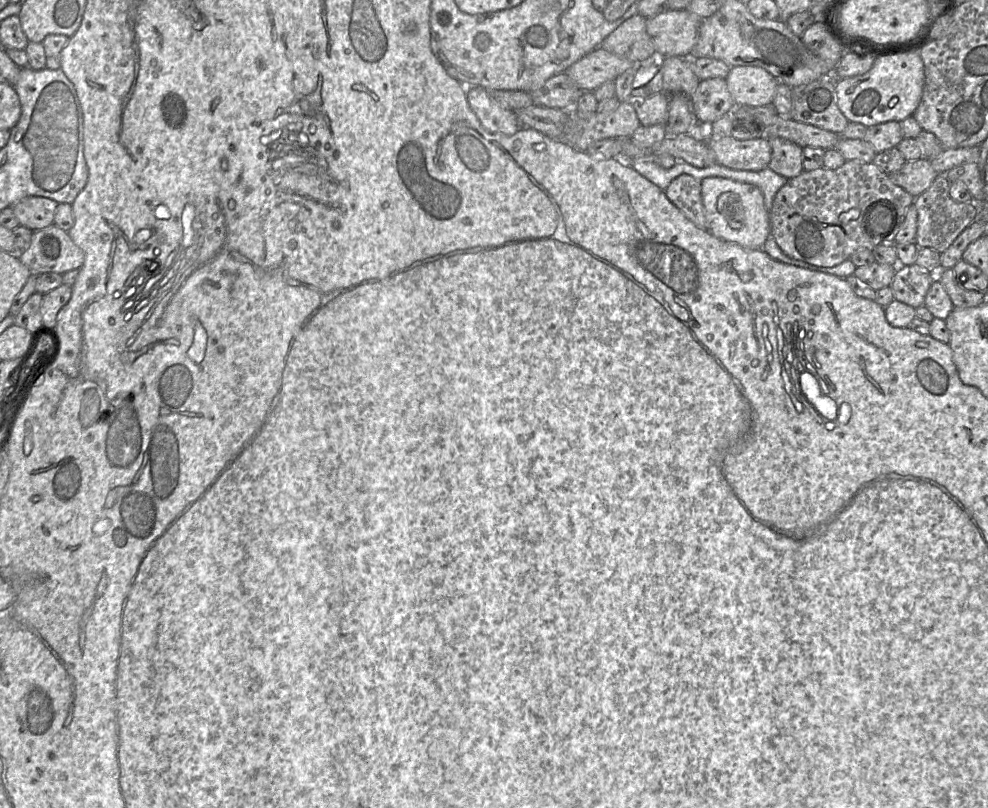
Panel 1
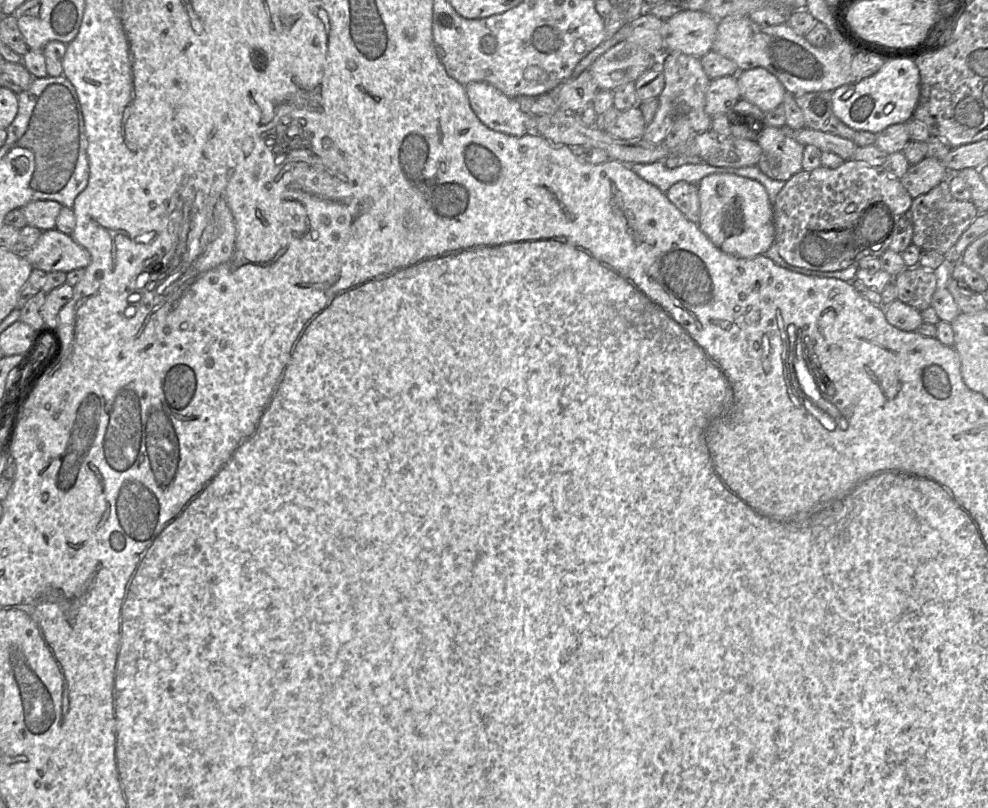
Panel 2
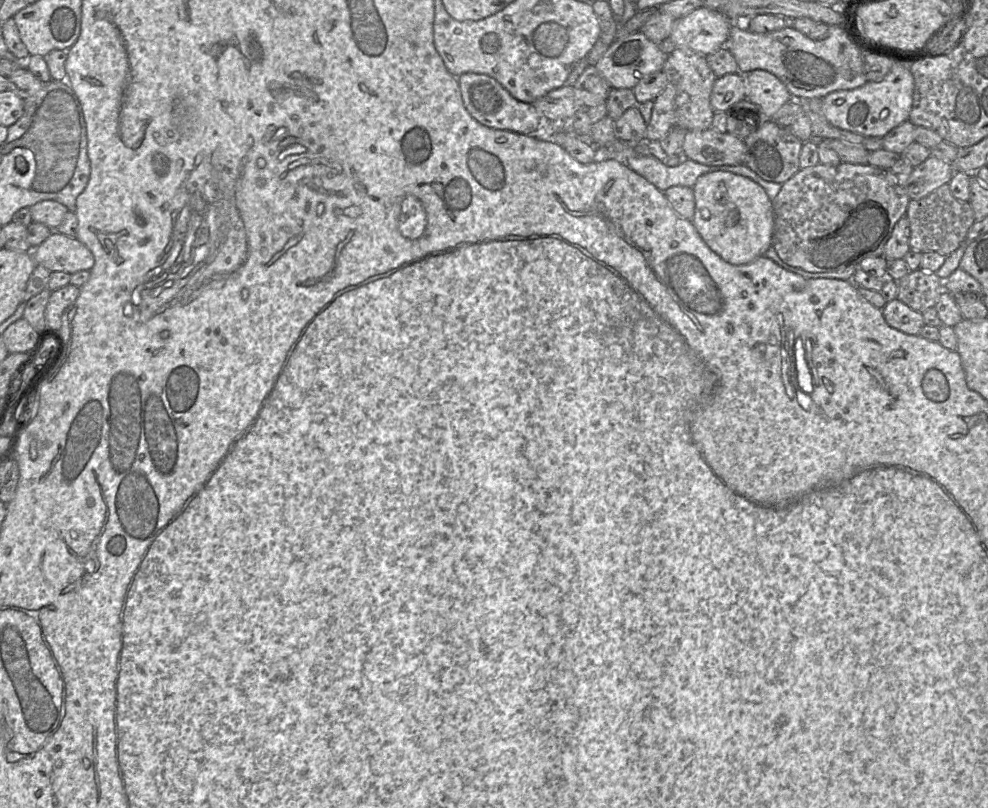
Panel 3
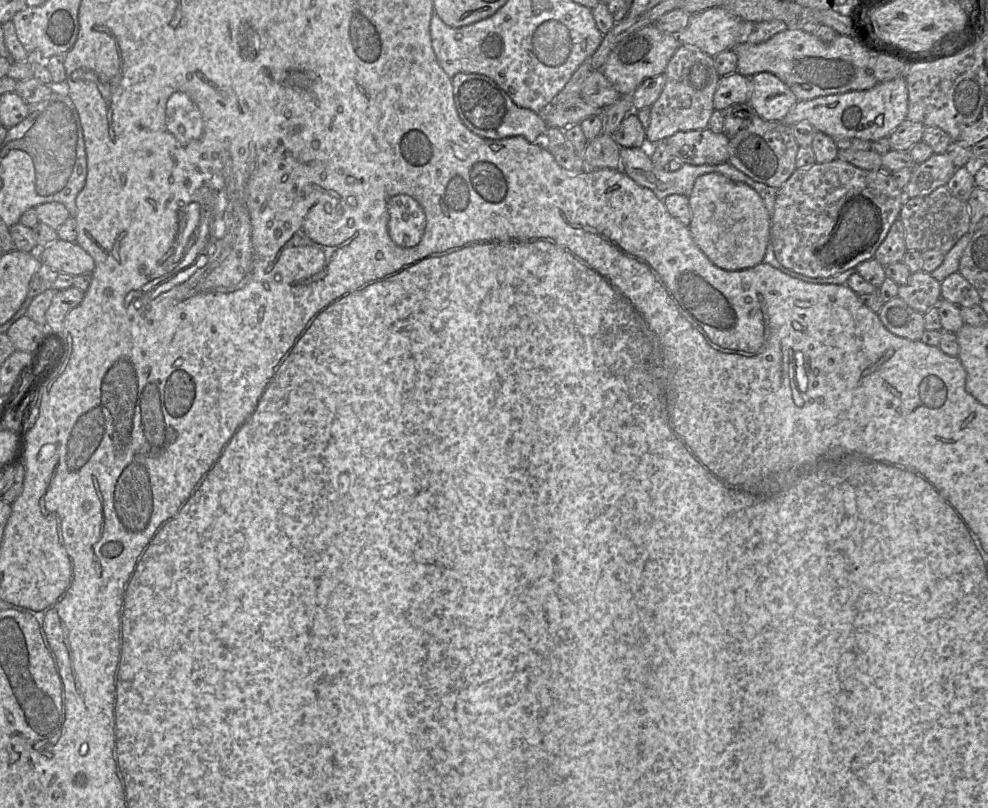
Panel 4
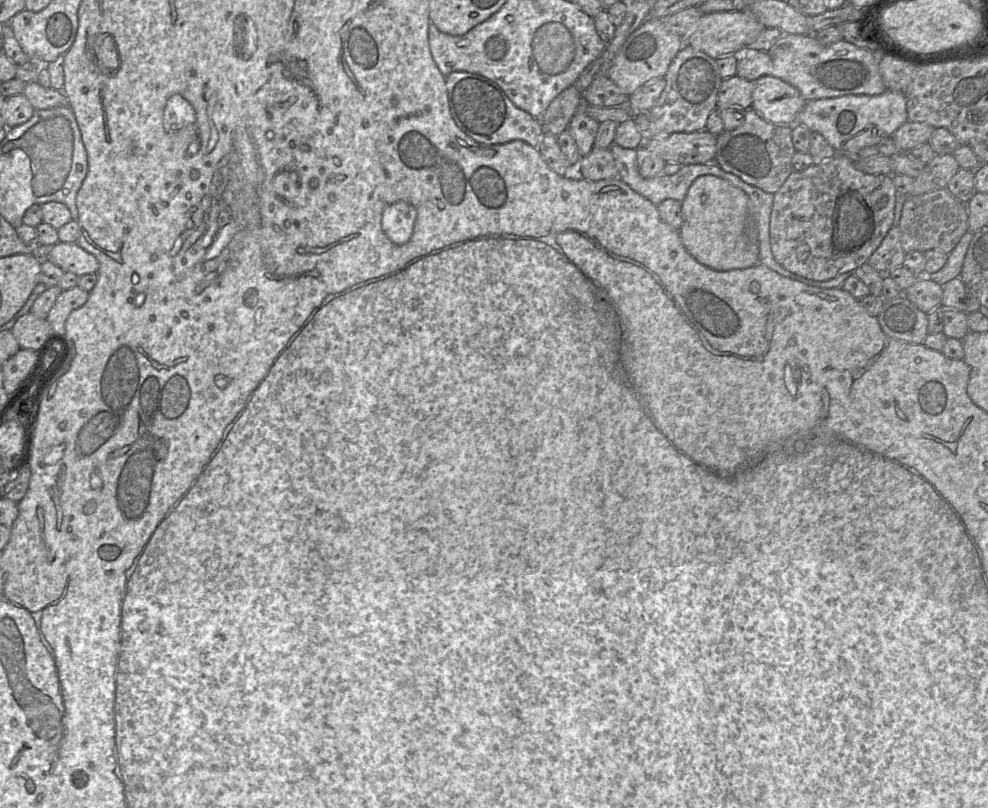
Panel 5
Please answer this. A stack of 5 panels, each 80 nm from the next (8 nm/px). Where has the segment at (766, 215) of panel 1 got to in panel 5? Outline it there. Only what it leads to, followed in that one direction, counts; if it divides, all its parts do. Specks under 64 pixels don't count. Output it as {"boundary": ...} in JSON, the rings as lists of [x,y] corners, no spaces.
{"boundary":[[[714,175],[698,177],[682,202],[683,225],[679,229],[686,250],[701,264],[716,271],[745,269],[759,263],[759,235],[750,217],[749,197],[728,181]]]}

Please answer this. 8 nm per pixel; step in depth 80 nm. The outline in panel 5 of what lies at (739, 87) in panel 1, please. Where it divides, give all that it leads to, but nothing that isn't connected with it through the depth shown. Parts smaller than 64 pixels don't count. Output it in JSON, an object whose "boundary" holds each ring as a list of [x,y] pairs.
{"boundary":[[[765,75],[754,81],[752,108],[764,120],[794,125],[807,101],[799,90],[780,78]]]}

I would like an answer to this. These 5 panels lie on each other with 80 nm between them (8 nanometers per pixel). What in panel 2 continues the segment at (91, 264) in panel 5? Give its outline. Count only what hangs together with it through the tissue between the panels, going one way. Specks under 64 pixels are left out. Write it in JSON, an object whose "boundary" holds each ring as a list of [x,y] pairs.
{"boundary":[[[56,228],[42,231],[37,243],[24,256],[33,268],[46,273],[85,269],[91,262],[84,247]]]}

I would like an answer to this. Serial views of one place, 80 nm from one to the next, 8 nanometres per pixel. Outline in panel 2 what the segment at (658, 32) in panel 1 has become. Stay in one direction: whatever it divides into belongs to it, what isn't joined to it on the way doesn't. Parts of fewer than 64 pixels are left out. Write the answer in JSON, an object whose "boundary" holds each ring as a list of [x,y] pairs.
{"boundary":[[[683,10],[673,15],[661,28],[664,50],[701,58],[713,49],[719,21],[705,11]]]}

